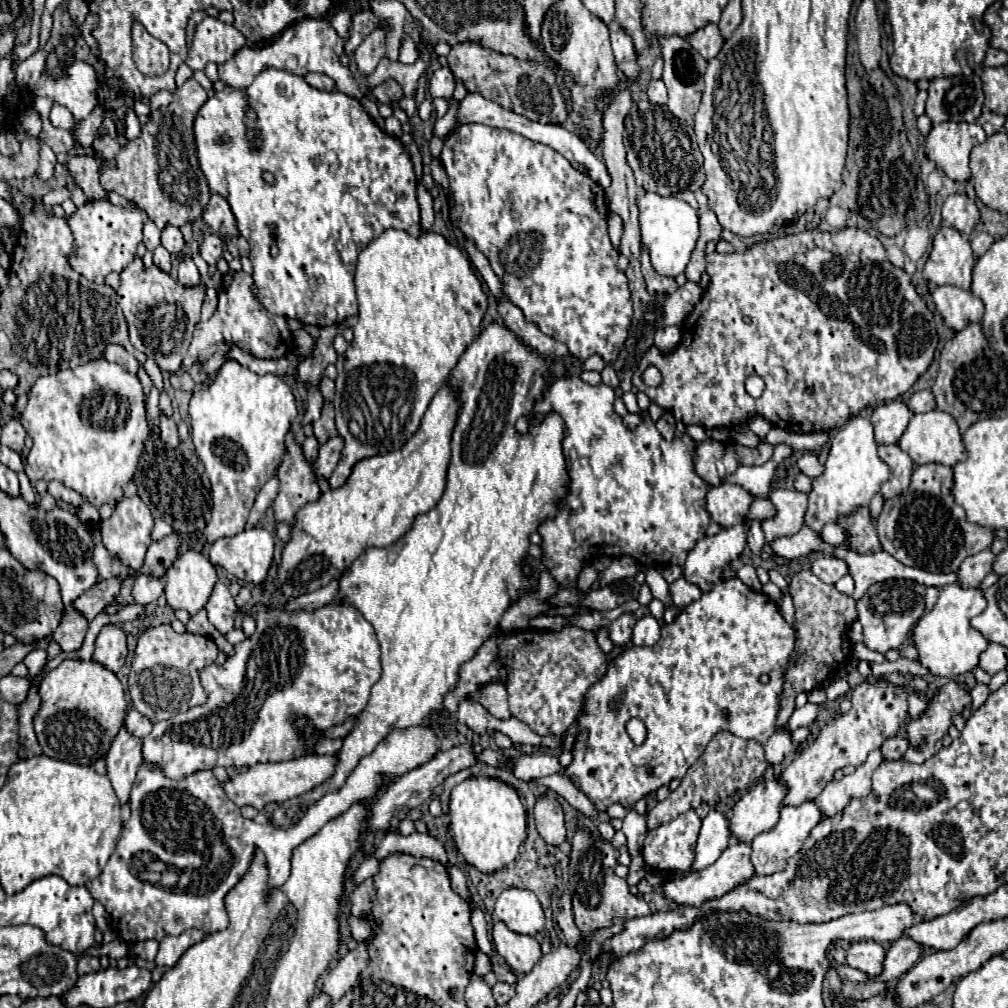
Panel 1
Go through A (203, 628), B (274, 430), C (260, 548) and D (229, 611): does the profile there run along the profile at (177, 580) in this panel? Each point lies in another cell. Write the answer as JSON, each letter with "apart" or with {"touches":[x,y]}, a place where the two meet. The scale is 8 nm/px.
{"A":{"touches":[197,612]},"B":{"touches":[187,551]},"C":{"touches":[210,561]},"D":{"touches":[211,593]}}

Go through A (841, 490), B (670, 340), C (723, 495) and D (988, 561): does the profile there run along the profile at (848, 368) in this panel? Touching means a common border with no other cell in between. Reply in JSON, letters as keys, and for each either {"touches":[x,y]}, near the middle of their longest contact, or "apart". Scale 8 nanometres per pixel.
{"A":{"touches":[847,420]},"B":{"touches":[674,349]},"C":"apart","D":"apart"}

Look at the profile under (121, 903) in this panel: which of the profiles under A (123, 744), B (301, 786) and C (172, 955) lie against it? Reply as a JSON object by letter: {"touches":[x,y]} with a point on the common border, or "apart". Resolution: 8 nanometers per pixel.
{"A":{"touches":[134,780]},"B":{"touches":[229,798]},"C":{"touches":[183,932]}}

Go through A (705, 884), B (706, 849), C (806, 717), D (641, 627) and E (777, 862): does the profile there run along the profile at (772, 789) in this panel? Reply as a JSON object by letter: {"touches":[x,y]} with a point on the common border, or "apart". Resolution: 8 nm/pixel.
{"A":{"touches":[741,840]},"B":{"touches":[729,827]},"C":"apart","D":"apart","E":{"touches":[771,828]}}

